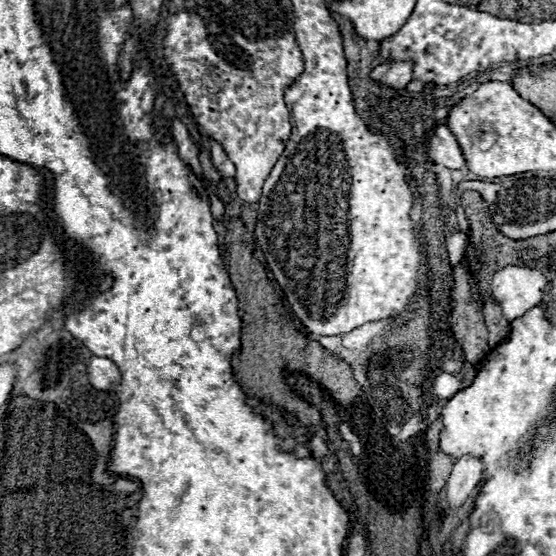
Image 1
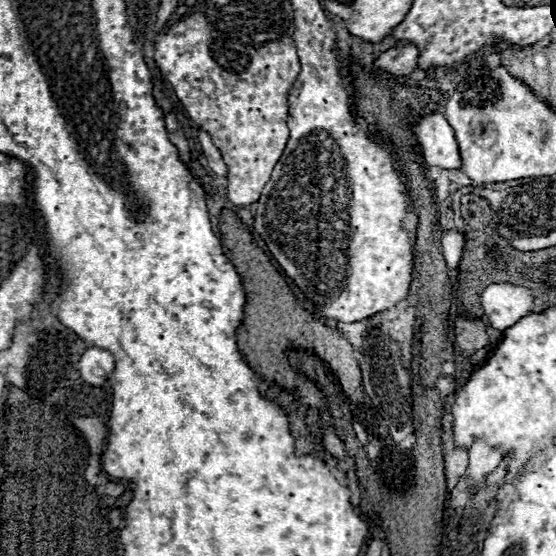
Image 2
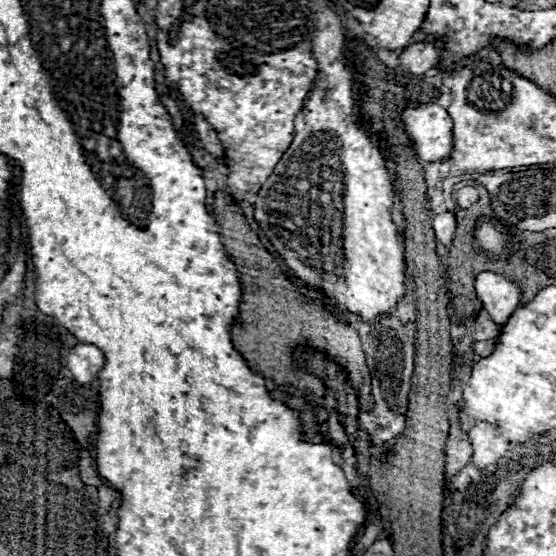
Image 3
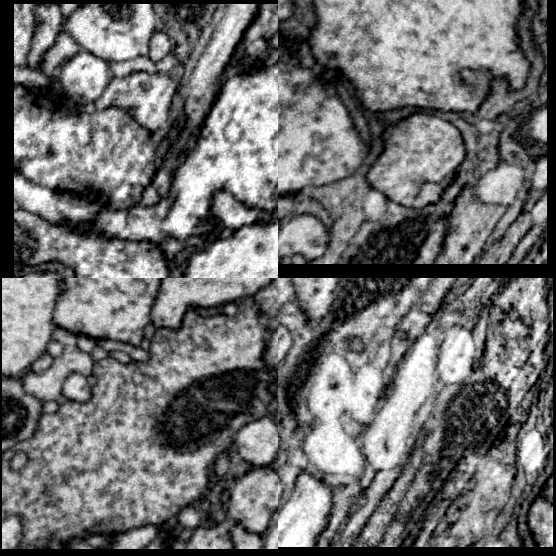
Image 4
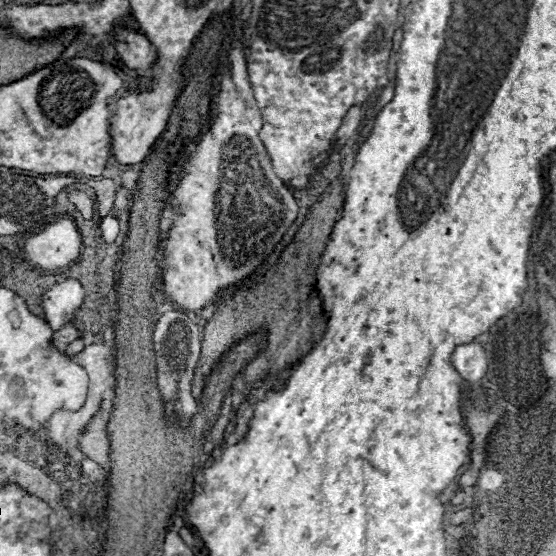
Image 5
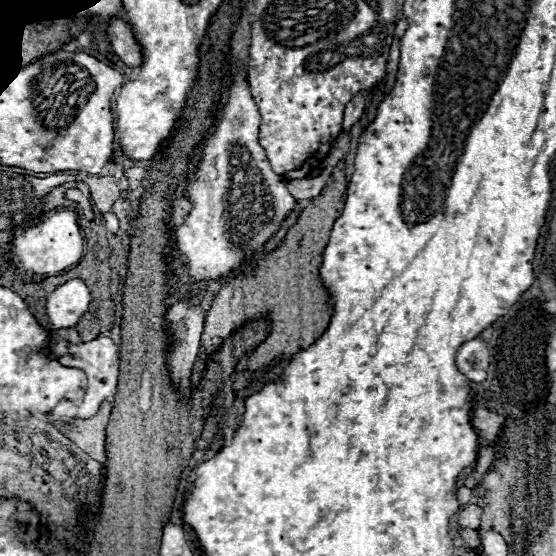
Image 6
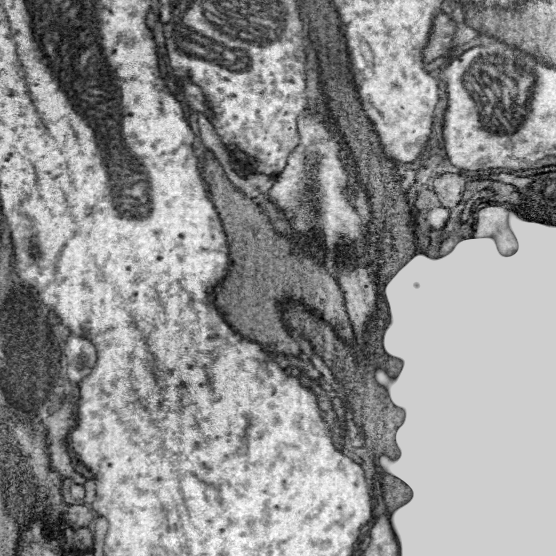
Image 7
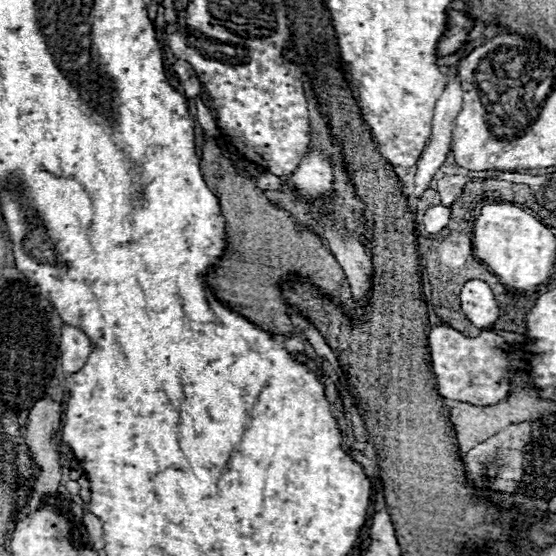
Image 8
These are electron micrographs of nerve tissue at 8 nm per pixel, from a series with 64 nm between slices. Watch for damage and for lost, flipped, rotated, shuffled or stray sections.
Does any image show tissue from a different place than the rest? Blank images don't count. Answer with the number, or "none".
4

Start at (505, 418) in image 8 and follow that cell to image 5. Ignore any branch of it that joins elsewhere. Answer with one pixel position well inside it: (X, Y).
(93, 442)

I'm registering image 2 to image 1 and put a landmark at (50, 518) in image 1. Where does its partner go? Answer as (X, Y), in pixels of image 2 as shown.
(51, 513)

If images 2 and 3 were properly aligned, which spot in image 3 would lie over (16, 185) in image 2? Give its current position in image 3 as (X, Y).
(11, 185)

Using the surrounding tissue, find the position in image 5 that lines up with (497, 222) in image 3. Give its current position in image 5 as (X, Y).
(53, 228)

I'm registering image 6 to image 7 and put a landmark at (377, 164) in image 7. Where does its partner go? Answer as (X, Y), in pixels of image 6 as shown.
(178, 164)

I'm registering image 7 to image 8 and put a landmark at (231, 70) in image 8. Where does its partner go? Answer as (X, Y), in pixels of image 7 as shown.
(230, 72)

